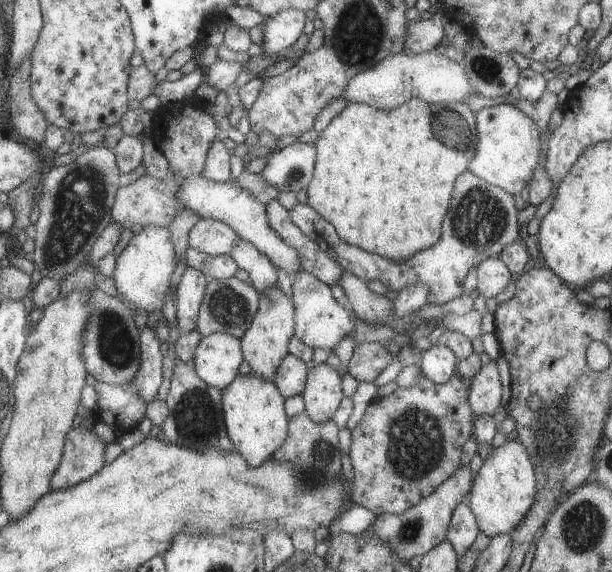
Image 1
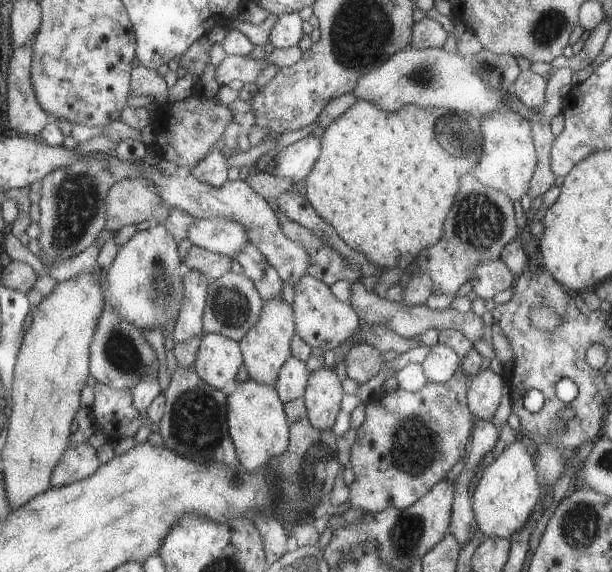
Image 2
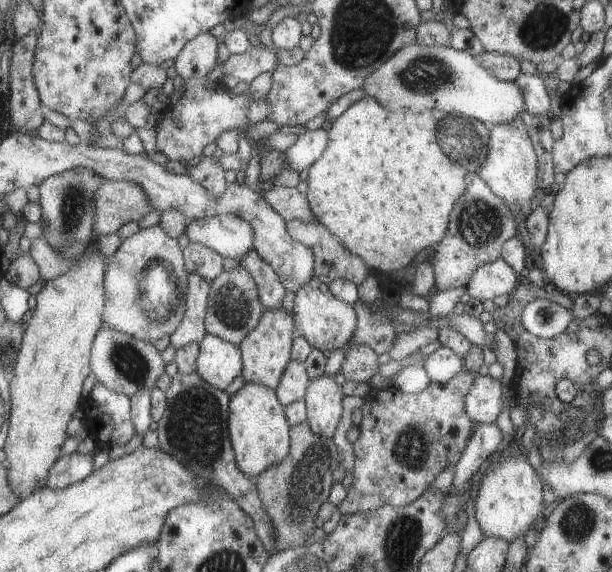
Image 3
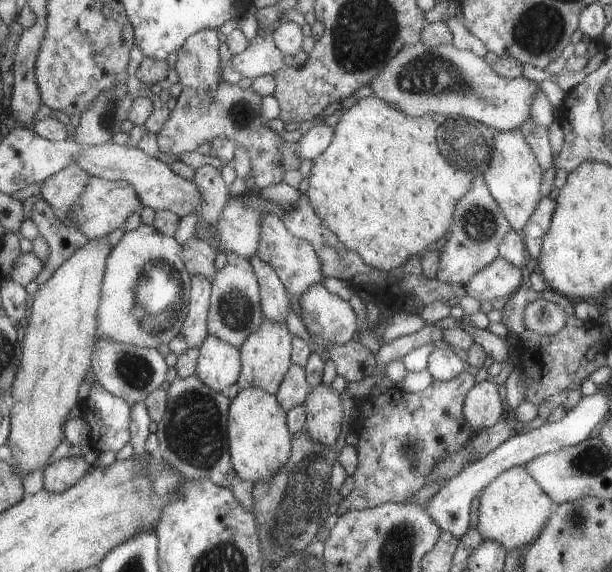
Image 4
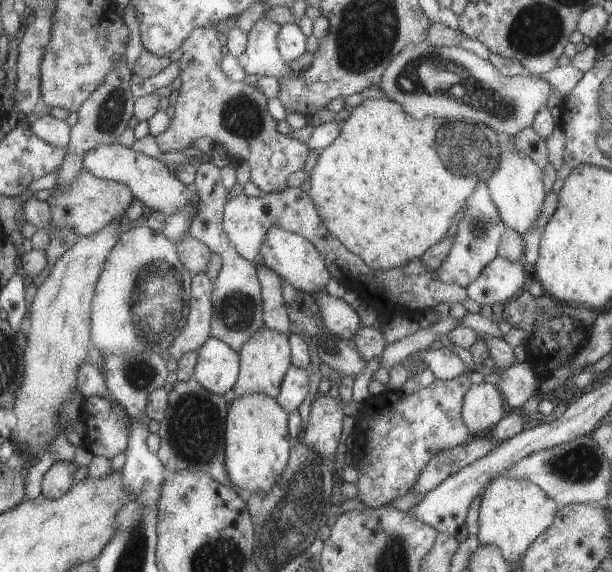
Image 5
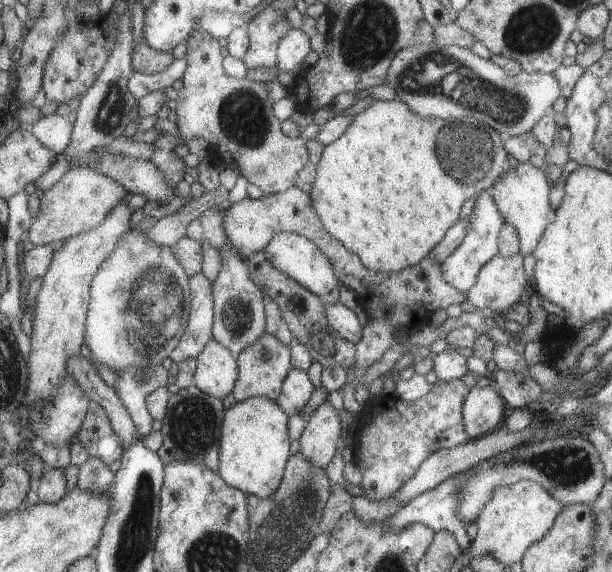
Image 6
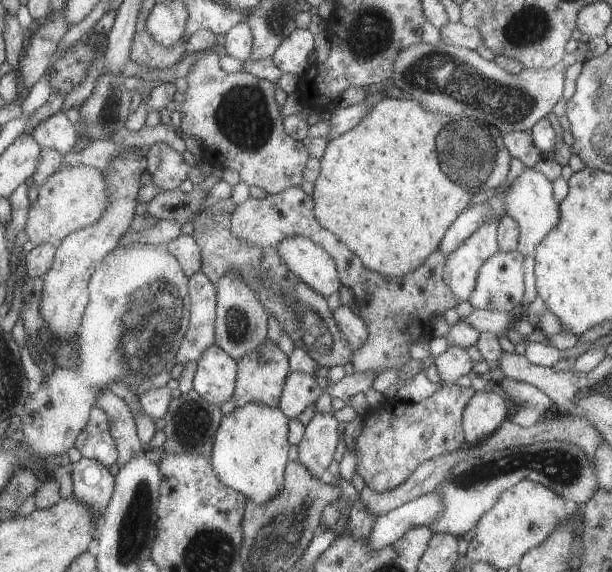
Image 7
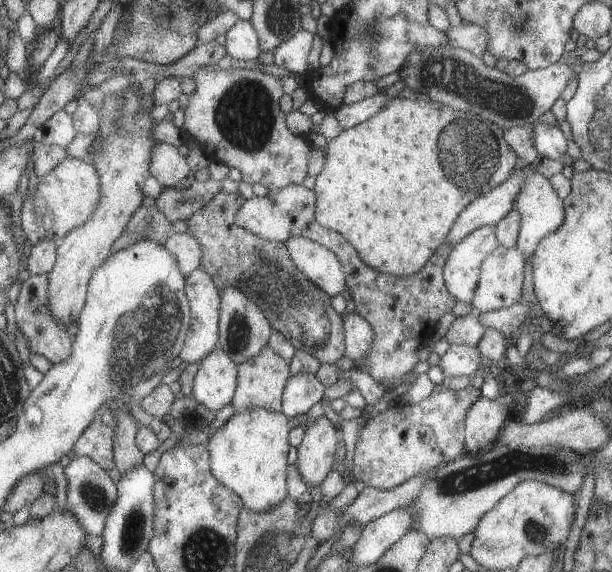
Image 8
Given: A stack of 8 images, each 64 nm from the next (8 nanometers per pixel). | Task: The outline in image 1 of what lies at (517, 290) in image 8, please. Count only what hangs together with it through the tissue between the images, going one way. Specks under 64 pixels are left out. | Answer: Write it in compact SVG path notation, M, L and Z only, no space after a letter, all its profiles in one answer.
M498 258L482 260L476 267L477 292L485 299L494 297L514 279Z

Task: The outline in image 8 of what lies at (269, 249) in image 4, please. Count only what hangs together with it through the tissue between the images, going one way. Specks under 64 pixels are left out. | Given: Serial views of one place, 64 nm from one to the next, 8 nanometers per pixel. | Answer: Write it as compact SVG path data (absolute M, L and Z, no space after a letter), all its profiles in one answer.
M301 236L288 239L284 244L293 264L313 285L328 296L340 295L347 282L335 254Z

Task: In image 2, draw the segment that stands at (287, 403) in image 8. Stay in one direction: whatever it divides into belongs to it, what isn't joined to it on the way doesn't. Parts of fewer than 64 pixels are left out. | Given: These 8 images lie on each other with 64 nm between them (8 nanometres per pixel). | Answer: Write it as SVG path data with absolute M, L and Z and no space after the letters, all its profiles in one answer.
M293 356L285 360L277 376L276 384L273 386L283 404L294 399L302 399L308 385L308 376L305 361L298 360Z

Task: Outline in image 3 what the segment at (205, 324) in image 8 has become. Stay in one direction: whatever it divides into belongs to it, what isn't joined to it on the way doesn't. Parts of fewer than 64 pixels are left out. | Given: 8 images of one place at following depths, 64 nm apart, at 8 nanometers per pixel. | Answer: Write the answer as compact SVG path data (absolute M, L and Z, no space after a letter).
M188 274L187 296L184 317L176 331L167 336L166 343L173 349L179 349L190 343L199 343L204 339L204 317L207 315L210 282L199 274Z

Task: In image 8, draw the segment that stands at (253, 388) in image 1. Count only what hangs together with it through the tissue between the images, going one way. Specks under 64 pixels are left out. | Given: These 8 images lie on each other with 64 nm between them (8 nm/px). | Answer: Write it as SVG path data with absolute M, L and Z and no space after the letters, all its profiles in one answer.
M264 409L234 413L223 426L211 434L205 445L211 458L212 476L235 492L247 511L270 512L288 495L288 435L294 427L304 426L305 418L306 414L289 419L283 414Z

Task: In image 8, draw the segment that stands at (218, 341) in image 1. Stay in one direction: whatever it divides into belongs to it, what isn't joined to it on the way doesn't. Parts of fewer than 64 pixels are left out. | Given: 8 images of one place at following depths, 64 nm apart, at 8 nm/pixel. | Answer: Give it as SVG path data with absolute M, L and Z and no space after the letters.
M215 348L198 363L199 369L192 381L192 398L206 410L215 414L229 403L235 395L235 364L227 353Z

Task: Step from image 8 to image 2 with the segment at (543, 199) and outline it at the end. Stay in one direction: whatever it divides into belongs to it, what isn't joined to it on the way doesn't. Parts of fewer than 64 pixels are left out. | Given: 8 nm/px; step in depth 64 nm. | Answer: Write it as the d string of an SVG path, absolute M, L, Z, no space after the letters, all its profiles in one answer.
M500 111L479 120L483 132L482 156L471 171L473 177L487 185L488 188L504 193L508 200L520 200L531 188L531 174L535 169L535 150L532 144L530 125L519 113Z

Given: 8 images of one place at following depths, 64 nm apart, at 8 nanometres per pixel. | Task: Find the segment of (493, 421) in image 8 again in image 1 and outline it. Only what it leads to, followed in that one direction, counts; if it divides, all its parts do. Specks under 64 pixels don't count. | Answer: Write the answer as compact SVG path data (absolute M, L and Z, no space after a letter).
M489 360L470 378L469 404L477 416L494 415L501 400L501 382L493 360Z

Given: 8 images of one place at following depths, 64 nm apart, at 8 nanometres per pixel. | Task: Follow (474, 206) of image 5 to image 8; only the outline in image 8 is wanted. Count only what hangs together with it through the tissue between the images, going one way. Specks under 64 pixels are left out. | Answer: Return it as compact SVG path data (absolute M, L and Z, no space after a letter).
M495 225L478 227L452 246L443 278L445 288L456 301L471 303L480 281L480 265L497 246Z

